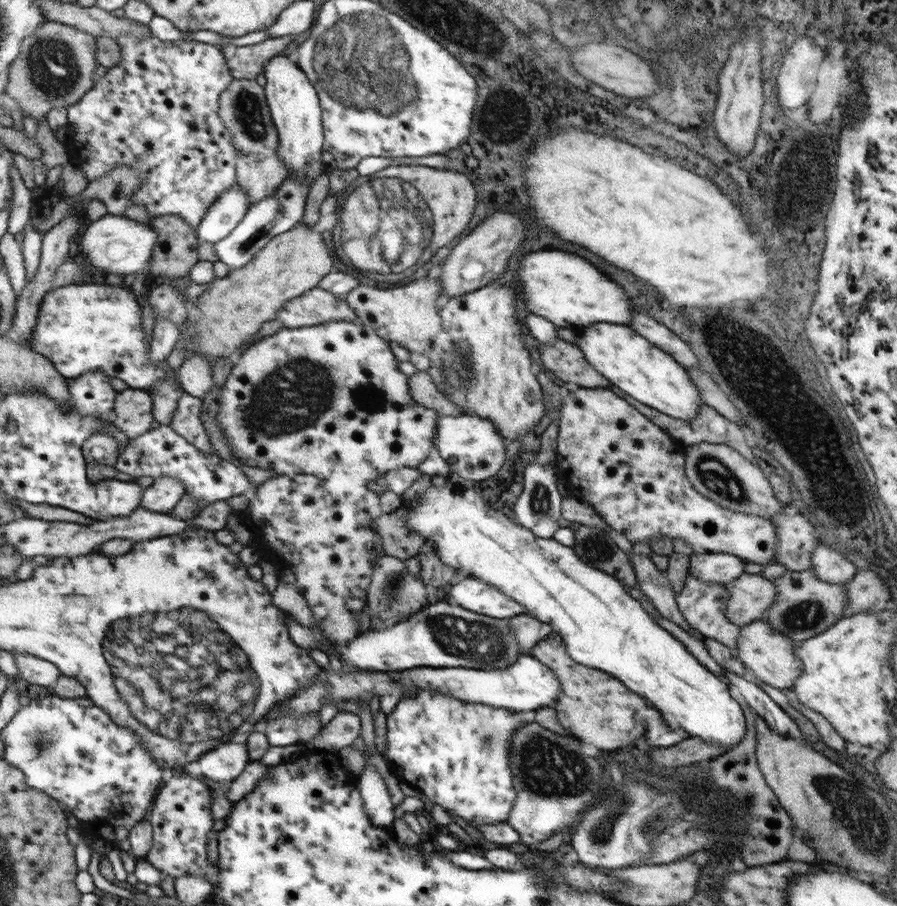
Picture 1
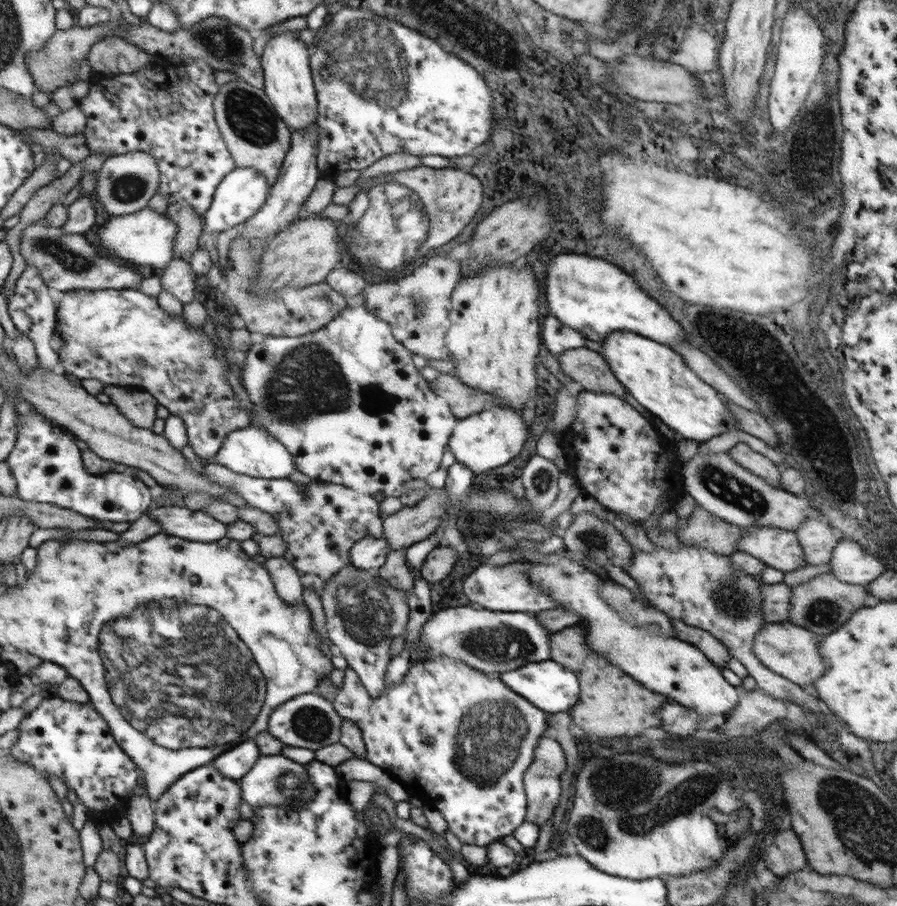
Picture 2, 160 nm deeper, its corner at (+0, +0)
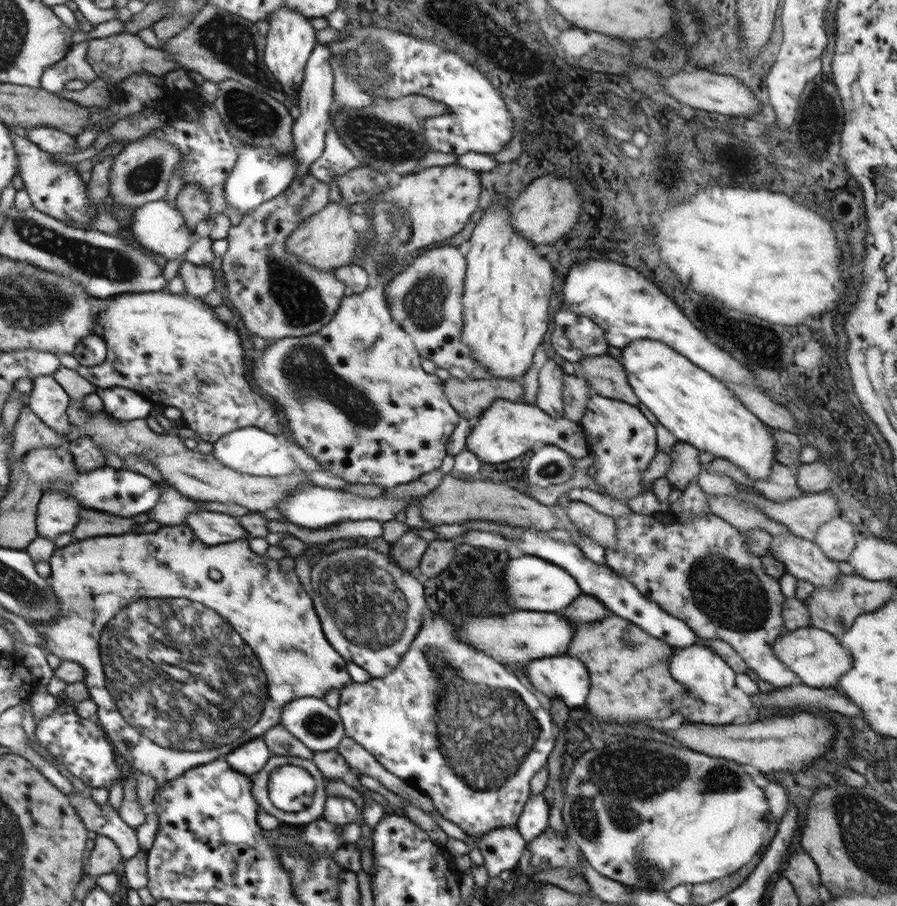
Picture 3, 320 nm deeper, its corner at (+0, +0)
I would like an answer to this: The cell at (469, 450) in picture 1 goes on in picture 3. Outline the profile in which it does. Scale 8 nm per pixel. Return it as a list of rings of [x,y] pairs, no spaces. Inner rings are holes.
[[[502,398],[495,399],[489,408],[471,422],[469,435],[465,437],[465,448],[473,452],[481,464],[490,465],[511,461],[511,458],[517,458],[527,450],[533,450],[537,442],[541,442],[541,446],[552,445],[563,449],[563,452],[567,452],[574,459],[588,455],[585,436],[578,423],[565,420],[563,416],[549,418],[533,403]]]

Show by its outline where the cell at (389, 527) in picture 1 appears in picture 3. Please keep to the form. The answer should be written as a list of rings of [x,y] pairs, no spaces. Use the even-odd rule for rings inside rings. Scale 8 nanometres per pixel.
[[[446,474],[441,483],[420,502],[423,522],[433,526],[439,524],[461,524],[464,520],[505,520],[516,527],[535,529],[536,531],[555,530],[557,519],[553,511],[543,504],[537,504],[533,498],[515,491],[503,484],[491,482],[465,482]]]

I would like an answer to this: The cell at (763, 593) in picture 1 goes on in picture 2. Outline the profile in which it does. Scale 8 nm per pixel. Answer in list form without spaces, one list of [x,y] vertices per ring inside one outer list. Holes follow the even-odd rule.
[[[783,582],[760,586],[763,596],[762,612],[767,623],[788,620],[790,589]]]

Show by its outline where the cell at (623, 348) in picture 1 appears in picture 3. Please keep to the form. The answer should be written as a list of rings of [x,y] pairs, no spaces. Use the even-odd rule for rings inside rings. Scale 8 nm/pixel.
[[[634,340],[621,348],[619,362],[627,372],[627,380],[634,395],[655,416],[657,423],[669,430],[677,441],[691,444],[698,451],[709,452],[714,458],[724,458],[751,480],[766,480],[772,464],[777,461],[774,436],[769,427],[762,424],[722,381],[687,360],[682,353],[675,352],[657,340]]]

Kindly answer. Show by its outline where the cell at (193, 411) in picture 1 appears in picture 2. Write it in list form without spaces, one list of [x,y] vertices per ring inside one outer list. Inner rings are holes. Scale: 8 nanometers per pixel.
[[[109,288],[107,290],[87,290],[87,292],[79,292],[79,290],[73,290],[73,292],[65,292],[65,296],[61,299],[61,308],[58,307],[57,311],[57,332],[61,332],[61,338],[65,340],[65,347],[62,348],[60,351],[60,357],[62,360],[62,363],[64,364],[64,367],[66,368],[67,372],[71,373],[72,375],[75,375],[79,377],[81,380],[87,380],[87,378],[95,378],[97,380],[102,381],[105,385],[117,385],[121,387],[127,387],[127,388],[133,388],[136,390],[141,391],[147,391],[151,393],[155,398],[158,400],[159,404],[165,406],[170,413],[173,416],[179,416],[183,422],[186,424],[186,428],[188,431],[188,435],[190,436],[190,447],[194,450],[194,453],[201,458],[201,461],[207,462],[208,460],[211,460],[211,458],[215,458],[217,456],[217,452],[223,448],[223,442],[225,442],[225,438],[235,430],[243,429],[243,426],[249,426],[251,424],[251,412],[249,410],[243,410],[243,406],[241,406],[241,402],[237,400],[237,394],[235,394],[235,390],[233,390],[233,386],[231,386],[231,380],[229,380],[229,374],[227,374],[227,369],[229,367],[226,367],[225,364],[223,364],[223,358],[221,358],[221,354],[219,354],[219,348],[217,347],[217,344],[213,344],[213,340],[211,340],[211,336],[207,336],[203,330],[194,329],[193,327],[190,327],[188,325],[188,322],[186,321],[185,315],[170,315],[163,307],[158,298],[151,298],[151,296],[147,296],[147,294],[143,294],[143,292],[140,292],[139,289],[121,289],[121,290],[115,290],[114,288]]]

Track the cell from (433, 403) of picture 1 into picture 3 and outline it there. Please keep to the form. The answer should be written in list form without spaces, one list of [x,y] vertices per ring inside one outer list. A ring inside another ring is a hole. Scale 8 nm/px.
[[[451,377],[441,385],[458,416],[470,421],[479,417],[495,399],[517,401],[523,394],[523,385],[517,379]]]

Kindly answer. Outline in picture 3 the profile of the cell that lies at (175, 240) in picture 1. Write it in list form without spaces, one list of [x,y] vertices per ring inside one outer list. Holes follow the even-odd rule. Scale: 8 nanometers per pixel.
[[[187,183],[177,195],[176,205],[184,214],[188,227],[194,232],[199,222],[208,221],[214,212],[209,193],[197,183]]]

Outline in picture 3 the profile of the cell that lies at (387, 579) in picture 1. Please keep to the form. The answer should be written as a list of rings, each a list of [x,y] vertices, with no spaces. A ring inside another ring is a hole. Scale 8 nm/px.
[[[408,528],[390,547],[391,560],[401,569],[415,569],[421,554],[426,550],[425,540],[421,539],[415,528]]]

